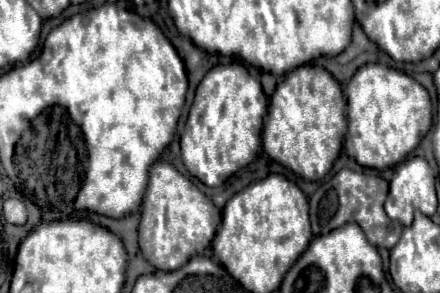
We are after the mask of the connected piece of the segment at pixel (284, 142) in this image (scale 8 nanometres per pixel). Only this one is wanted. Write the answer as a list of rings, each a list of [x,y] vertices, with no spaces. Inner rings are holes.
[[[304,64],[288,72],[270,98],[262,130],[263,150],[304,180],[320,180],[338,158],[346,128],[346,100],[340,84],[326,68]]]

